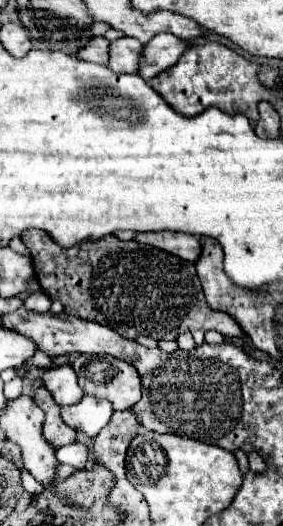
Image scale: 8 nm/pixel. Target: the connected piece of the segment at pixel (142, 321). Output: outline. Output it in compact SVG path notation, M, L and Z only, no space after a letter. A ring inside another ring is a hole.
M27 230L21 240L31 250L41 290L51 300L61 300L69 316L107 326L129 340L141 334L155 340L177 340L179 334L195 330L217 330L225 338L243 336L231 316L207 306L195 264L173 254L135 240L123 242L117 236L81 242L75 248L57 246L43 230Z

